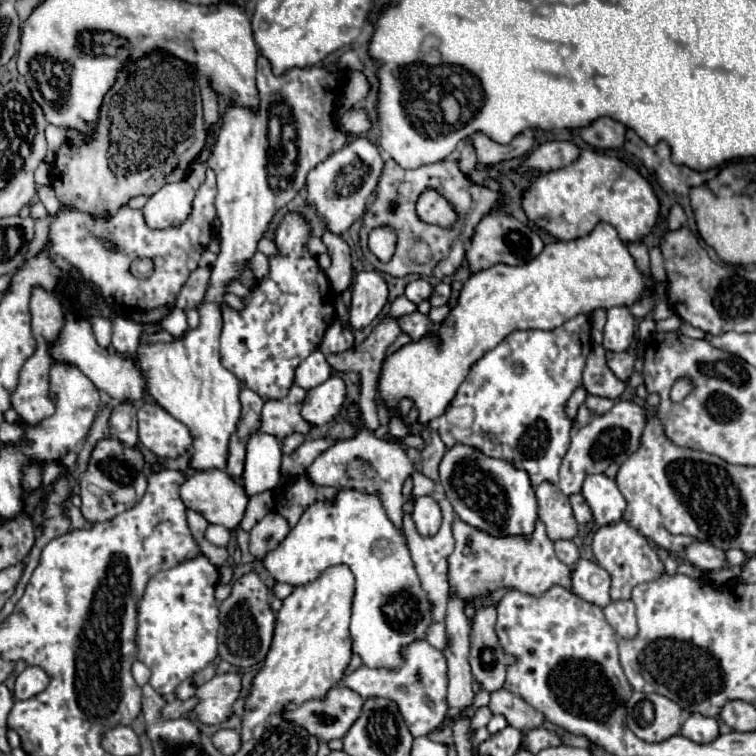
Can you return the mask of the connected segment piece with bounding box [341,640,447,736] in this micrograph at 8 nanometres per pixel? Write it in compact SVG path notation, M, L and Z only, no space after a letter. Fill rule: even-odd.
M415 640L401 648L403 666L399 670L359 666L355 672L343 676L343 686L357 692L361 698L385 696L397 702L407 728L413 736L425 736L433 732L447 716L447 664L443 652L431 648L427 640Z

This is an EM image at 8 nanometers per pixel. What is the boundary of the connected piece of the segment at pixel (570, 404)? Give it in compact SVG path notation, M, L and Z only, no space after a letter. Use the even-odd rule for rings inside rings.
M579 386L579 388L573 392L573 396L567 400L567 416L569 416L571 420L575 418L579 406L585 402L585 398L587 398L587 390L585 390L583 386Z

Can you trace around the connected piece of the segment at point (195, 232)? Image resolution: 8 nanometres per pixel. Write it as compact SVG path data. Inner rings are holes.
M207 170L205 184L197 190L193 212L187 222L175 228L153 230L145 224L141 210L123 206L107 222L91 220L83 212L59 210L49 226L47 254L51 260L63 260L97 284L105 302L125 318L139 324L159 324L177 304L177 296L187 282L189 274L197 268L201 252L211 238L211 224L215 220L215 174ZM135 258L151 258L155 262L155 274L147 280L135 278L129 270Z

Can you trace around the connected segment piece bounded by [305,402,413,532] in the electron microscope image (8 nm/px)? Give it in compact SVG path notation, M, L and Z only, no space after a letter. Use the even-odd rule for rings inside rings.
M351 402L347 406L347 414L349 414L351 424L355 424L359 428L357 438L339 440L335 446L325 450L305 470L305 476L309 476L311 482L315 482L319 486L355 488L355 490L363 490L367 494L379 496L389 520L393 522L393 526L399 532L403 532L403 504L405 504L405 498L403 498L401 490L403 490L405 478L413 474L413 464L407 458L407 454L399 448L399 444L375 438L375 434L363 422L363 416L361 416L361 410L359 410L359 402Z

